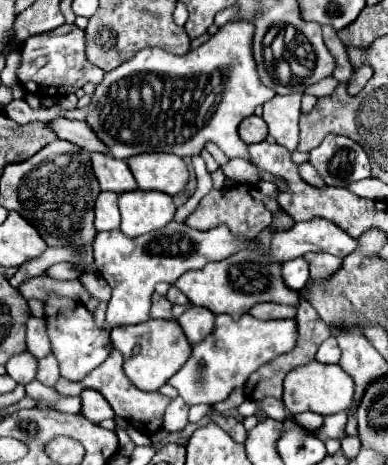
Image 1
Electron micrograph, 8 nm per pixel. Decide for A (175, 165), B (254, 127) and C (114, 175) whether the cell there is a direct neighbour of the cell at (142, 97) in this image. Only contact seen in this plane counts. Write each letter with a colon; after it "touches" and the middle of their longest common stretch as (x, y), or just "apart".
A: touches (156, 151)
B: touches (238, 127)
C: touches (114, 157)

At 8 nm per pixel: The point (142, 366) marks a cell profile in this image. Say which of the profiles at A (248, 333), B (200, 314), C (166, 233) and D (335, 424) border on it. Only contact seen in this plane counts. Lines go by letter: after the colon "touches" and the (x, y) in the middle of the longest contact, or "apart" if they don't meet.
A: touches (182, 365)
B: touches (184, 332)
C: touches (130, 324)
D: apart

